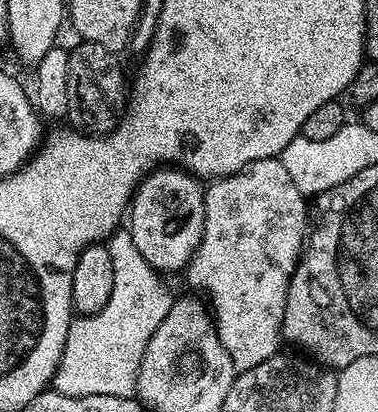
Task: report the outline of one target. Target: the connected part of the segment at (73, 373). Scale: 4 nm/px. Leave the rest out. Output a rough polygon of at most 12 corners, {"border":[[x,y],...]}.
{"border":[[128,228],[107,248],[111,299],[74,316],[51,382],[134,396],[175,300]]}

